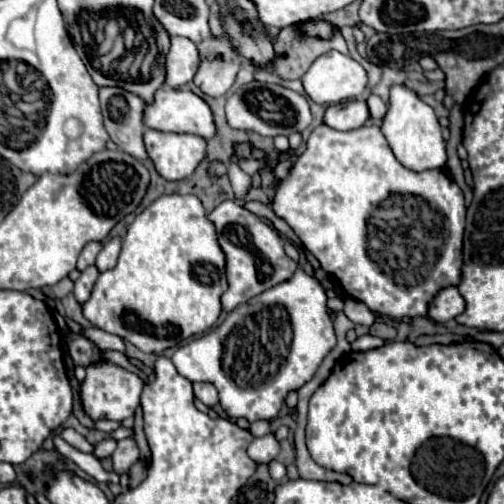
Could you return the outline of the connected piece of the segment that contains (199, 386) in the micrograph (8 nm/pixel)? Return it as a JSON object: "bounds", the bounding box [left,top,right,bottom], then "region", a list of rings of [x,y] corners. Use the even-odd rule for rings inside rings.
{"bounds":[193,383,219,407],"region":[[[193,383],[195,387],[195,397],[199,401],[203,401],[205,405],[213,407],[219,403],[219,395],[217,395],[217,389],[211,385],[211,383]]]}

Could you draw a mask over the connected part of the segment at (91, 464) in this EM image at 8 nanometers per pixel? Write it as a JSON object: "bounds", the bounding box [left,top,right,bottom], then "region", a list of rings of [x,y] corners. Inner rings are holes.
{"bounds":[52,436,120,484],"region":[[[52,436],[55,448],[64,456],[74,461],[86,474],[96,479],[97,482],[118,484],[120,476],[115,472],[106,471],[99,459],[93,454],[82,453],[70,446],[60,436]]]}

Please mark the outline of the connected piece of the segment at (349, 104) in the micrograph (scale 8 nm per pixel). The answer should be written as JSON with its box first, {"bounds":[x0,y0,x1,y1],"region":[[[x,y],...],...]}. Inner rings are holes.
{"bounds":[323,101,371,131],"region":[[[345,101],[339,105],[331,105],[323,117],[323,123],[339,131],[349,131],[365,125],[369,117],[371,115],[367,101]]]}

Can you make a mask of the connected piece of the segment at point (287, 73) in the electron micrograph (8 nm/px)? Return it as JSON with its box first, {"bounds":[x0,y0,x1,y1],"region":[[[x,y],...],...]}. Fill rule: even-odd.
{"bounds":[271,25,347,79],"region":[[[289,25],[275,37],[275,47],[277,53],[285,53],[285,57],[277,59],[271,65],[271,71],[283,79],[299,79],[309,69],[313,59],[331,49],[347,53],[347,43],[339,27],[333,27],[333,35],[329,39],[321,39],[301,33],[299,25]]]}

